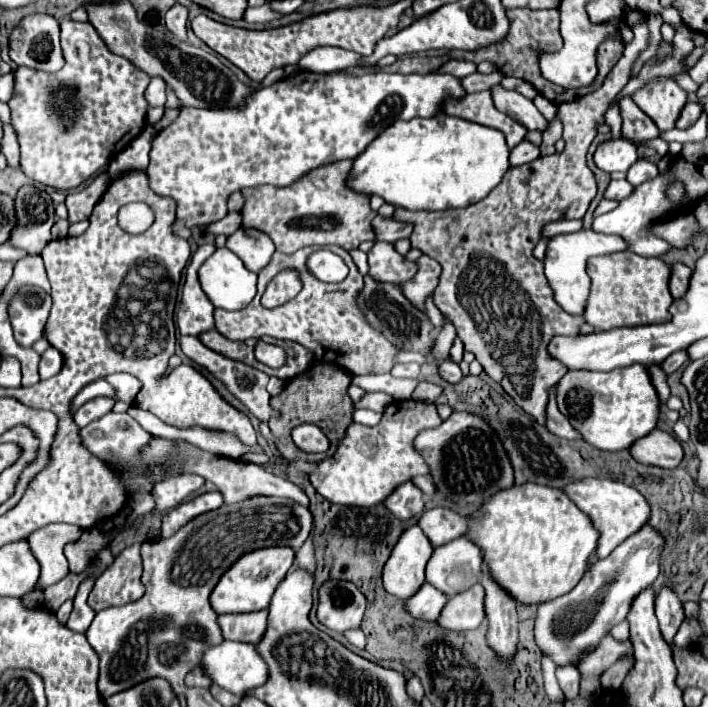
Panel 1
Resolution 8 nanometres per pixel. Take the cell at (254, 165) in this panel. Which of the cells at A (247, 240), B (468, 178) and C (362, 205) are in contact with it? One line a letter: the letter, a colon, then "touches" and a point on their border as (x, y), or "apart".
A: apart
B: touches (392, 123)
C: touches (298, 177)

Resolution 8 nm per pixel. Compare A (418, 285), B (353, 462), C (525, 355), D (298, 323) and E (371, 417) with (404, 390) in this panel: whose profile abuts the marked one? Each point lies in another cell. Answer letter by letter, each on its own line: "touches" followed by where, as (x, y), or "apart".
A: apart
B: touches (402, 399)
C: apart
D: touches (371, 374)
E: apart

